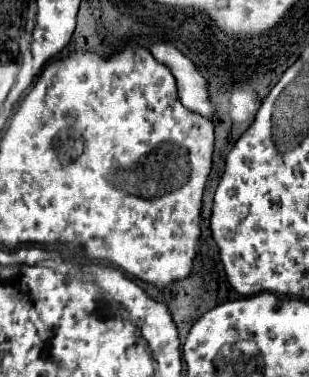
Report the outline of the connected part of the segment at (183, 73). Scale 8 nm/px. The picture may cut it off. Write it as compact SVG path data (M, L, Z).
M157 42L149 46L149 52L163 62L171 74L177 80L179 86L179 98L181 104L187 106L193 112L199 112L201 116L207 116L209 120L215 118L215 106L209 98L209 82L203 78L203 74L197 70L197 66L181 54L173 44Z

